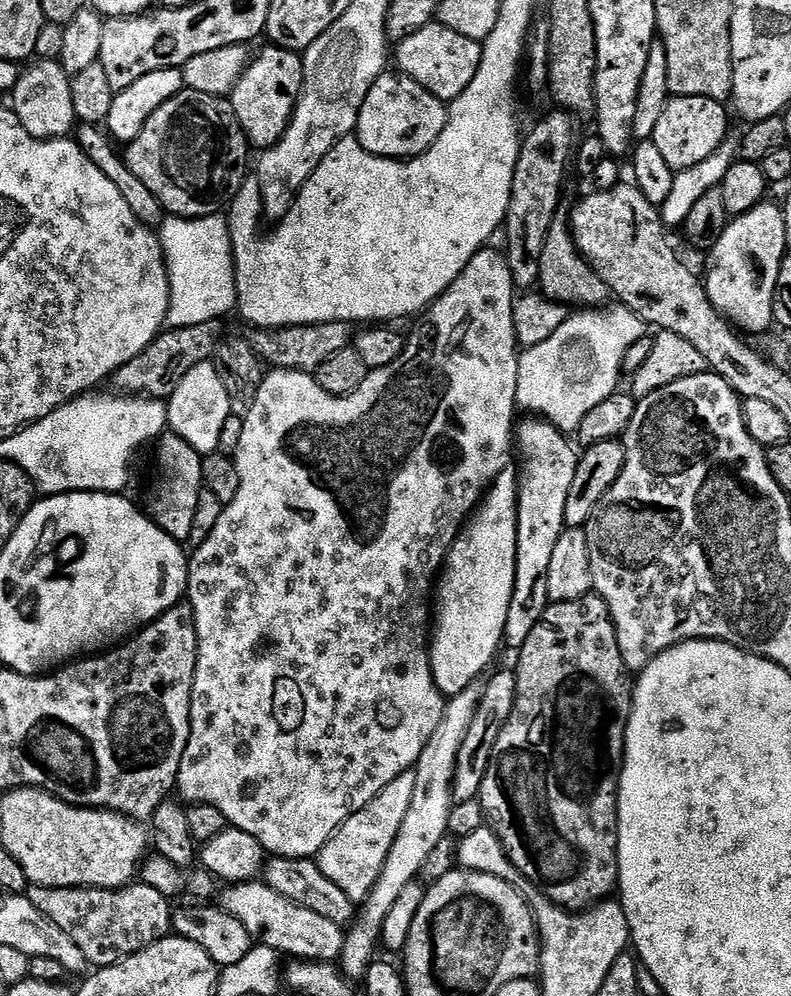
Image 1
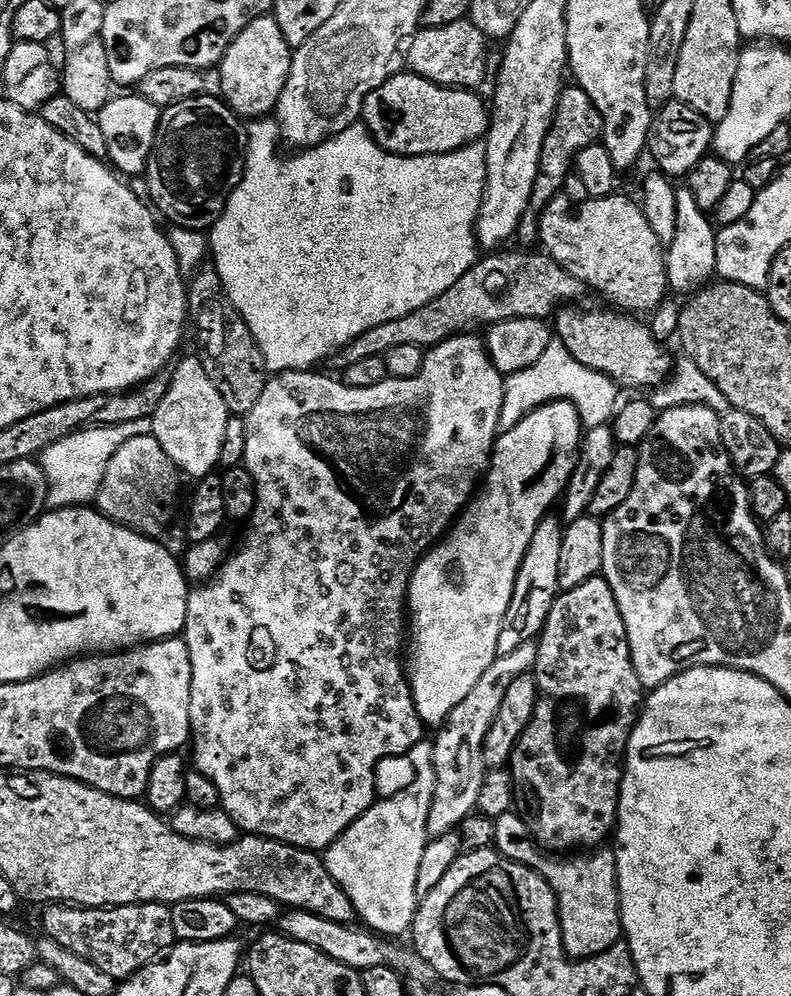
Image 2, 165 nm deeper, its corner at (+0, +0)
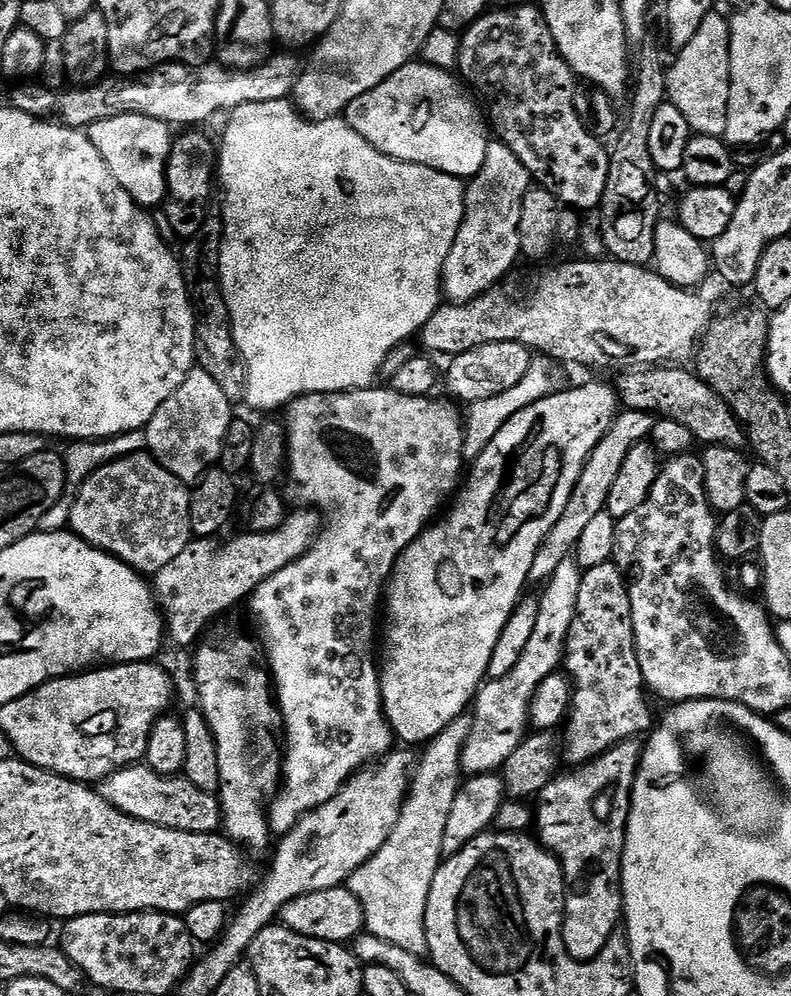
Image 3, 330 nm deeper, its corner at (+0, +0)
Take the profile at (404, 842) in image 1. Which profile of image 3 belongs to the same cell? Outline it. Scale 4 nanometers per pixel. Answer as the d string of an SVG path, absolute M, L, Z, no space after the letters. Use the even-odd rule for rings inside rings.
M572 558L562 562L562 566L554 570L554 574L543 585L544 593L538 596L538 623L534 626L534 634L530 634L530 642L526 642L526 650L522 650L522 658L518 658L518 666L514 666L514 670L510 670L510 674L502 678L488 680L477 691L470 708L472 729L466 738L460 759L460 767L468 776L495 773L525 740L530 728L530 698L538 688L538 682L561 667L564 644L568 640L576 613L578 586L582 586L583 577L580 565Z

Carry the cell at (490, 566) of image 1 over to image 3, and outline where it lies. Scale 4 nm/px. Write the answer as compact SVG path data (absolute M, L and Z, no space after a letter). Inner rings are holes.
M611 383L608 384L580 384L577 388L568 388L557 390L551 396L542 398L538 402L534 402L530 406L526 406L526 410L522 410L518 414L514 414L514 418L510 418L510 422L506 422L506 426L502 426L498 430L498 434L494 434L494 442L490 442L490 446L486 446L486 450L482 450L482 454L475 457L474 463L476 465L467 473L466 479L463 481L462 487L459 489L458 495L451 501L452 509L448 512L448 517L445 520L437 519L435 523L424 529L420 533L419 538L412 543L405 552L396 559L396 565L392 568L392 575L386 585L386 612L388 608L388 641L383 641L382 644L382 667L380 668L380 693L382 694L382 702L384 703L384 719L387 720L388 725L392 727L393 737L397 741L400 740L401 745L412 746L408 744L420 744L419 746L427 745L428 741L433 740L438 734L442 734L442 730L446 726L450 726L450 722L454 722L459 716L465 715L469 711L470 705L475 701L478 689L485 683L488 675L488 667L490 666L490 658L494 654L494 646L498 646L498 638L502 634L502 630L506 626L506 622L512 617L512 611L515 610L517 604L522 599L524 584L529 583L528 575L530 574L530 566L534 566L534 554L538 554L538 546L542 546L542 542L546 538L546 534L550 534L550 530L554 526L554 522L558 522L558 518L562 518L562 510L566 510L566 502L570 498L570 494L574 490L574 486L578 482L578 478L582 474L584 464L590 458L590 454L594 450L594 446L598 446L598 442L610 430L610 426L616 421L618 415L618 397L616 395L615 387Z

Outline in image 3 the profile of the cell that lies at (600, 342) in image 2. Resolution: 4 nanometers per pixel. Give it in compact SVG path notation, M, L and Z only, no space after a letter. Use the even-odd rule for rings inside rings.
M653 366L624 370L614 380L614 387L619 403L625 409L633 408L639 412L661 414L682 422L692 431L693 437L704 446L724 445L743 449L746 444L744 425L728 408L728 403L711 388L705 380L700 379L695 371L684 366Z

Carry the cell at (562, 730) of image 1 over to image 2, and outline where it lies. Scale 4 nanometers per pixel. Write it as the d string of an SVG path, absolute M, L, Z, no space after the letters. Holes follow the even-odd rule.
M599 575L582 582L582 586L561 591L535 648L534 675L540 697L534 718L516 743L510 761L514 808L541 848L553 854L596 850L613 835L620 815L620 783L626 771L628 739L646 699L638 670L634 670L626 622L622 622L622 610L618 610L618 598L614 598L610 582Z

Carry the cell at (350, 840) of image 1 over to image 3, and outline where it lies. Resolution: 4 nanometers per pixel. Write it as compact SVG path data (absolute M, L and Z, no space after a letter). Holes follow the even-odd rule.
M465 714L459 716L450 726L442 730L442 734L428 741L423 749L424 757L419 757L410 783L406 789L404 805L400 807L400 817L396 820L394 830L386 838L382 850L364 863L352 877L348 879L347 888L356 895L364 911L364 926L378 938L386 942L394 942L394 946L402 946L410 954L424 958L428 955L426 942L426 902L430 898L430 886L434 882L434 874L442 863L442 834L446 830L446 818L450 818L450 806L454 806L454 798L462 783L460 759L466 738L472 729L472 717Z

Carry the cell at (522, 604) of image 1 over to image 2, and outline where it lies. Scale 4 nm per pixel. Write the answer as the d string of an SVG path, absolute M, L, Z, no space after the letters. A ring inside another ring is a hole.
M549 514L534 530L534 538L530 538L530 546L522 558L522 566L518 570L518 578L514 582L514 594L510 598L510 606L506 610L506 618L502 622L502 634L498 634L497 657L512 656L523 644L531 645L539 637L546 626L546 618L554 606L561 591L558 582L558 561L562 558L562 538L564 528L561 521Z

